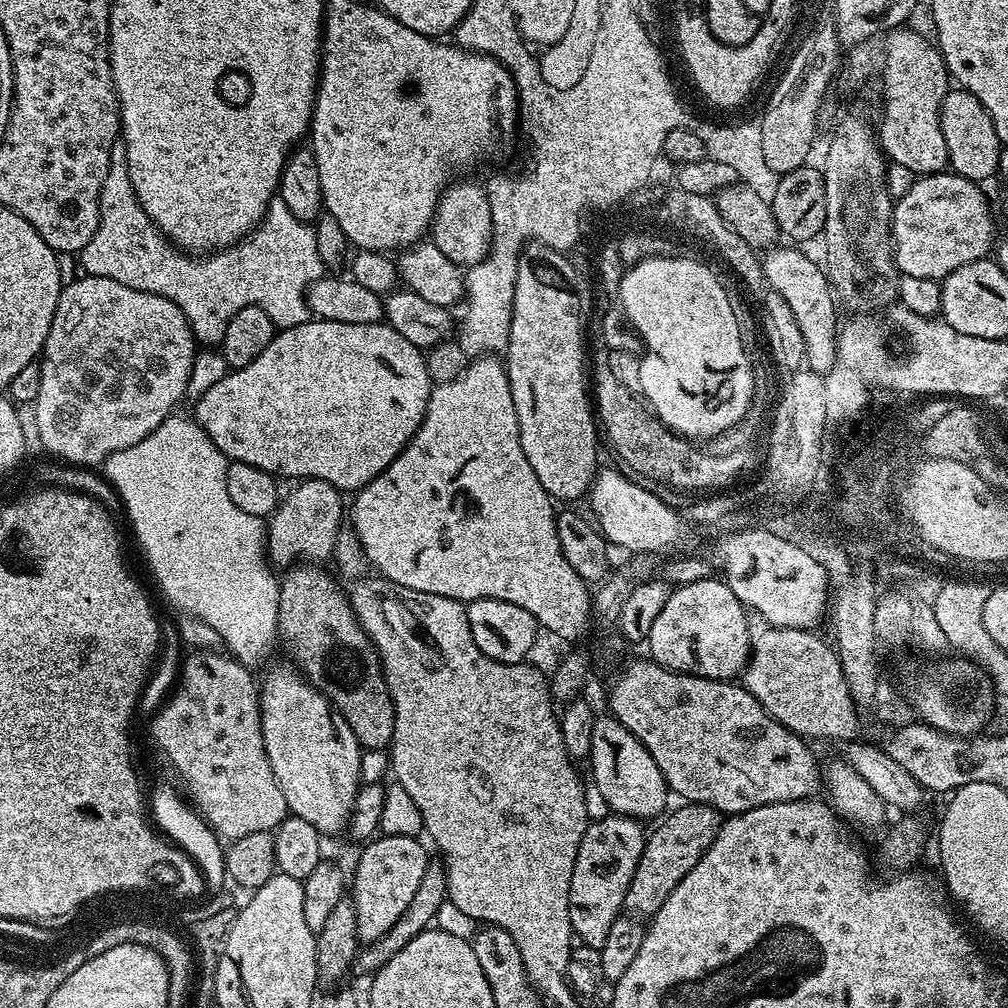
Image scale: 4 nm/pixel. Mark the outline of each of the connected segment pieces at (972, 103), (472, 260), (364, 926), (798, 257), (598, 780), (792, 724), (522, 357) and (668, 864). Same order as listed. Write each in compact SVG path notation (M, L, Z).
M949 90L940 107L940 125L942 138L946 138L948 168L951 171L957 176L977 182L985 182L984 180L997 175L1002 145L990 114L986 114L986 106L982 106L982 102L974 98L974 94L963 90Z
M449 184L436 203L430 239L438 246L438 250L442 250L442 254L446 254L446 258L450 258L450 262L460 265L461 269L467 270L473 264L482 262L492 244L492 219L487 191L476 184Z
M385 836L363 845L364 853L356 860L356 873L350 876L350 899L356 911L356 935L361 941L382 938L402 918L410 898L418 891L418 882L426 870L430 853L414 836Z
M773 246L763 253L764 279L767 287L776 292L782 298L786 298L794 319L798 322L798 330L802 330L802 342L804 343L804 364L810 371L828 373L837 367L838 357L836 354L836 338L838 335L838 319L836 320L836 308L838 301L832 291L832 283L828 281L828 273L819 263L816 264L804 252L799 252L799 247L780 248Z
M611 714L601 715L594 722L594 730L590 734L590 754L587 763L592 763L592 780L600 791L600 796L609 804L611 811L617 816L631 816L639 822L647 822L664 808L670 797L668 783L664 780L662 770L658 770L658 762L650 758L646 746L622 722L618 722Z
M771 626L761 627L761 632L755 633L754 639L750 644L750 655L747 664L744 666L742 673L742 683L748 689L750 694L754 694L756 701L763 706L769 716L773 716L779 724L786 726L796 736L803 736L809 741L812 740L840 740L839 742L852 742L857 739L856 736L860 732L860 716L862 716L861 709L856 707L854 698L850 698L850 686L846 686L846 678L842 674L842 666L840 665L840 658L836 655L836 649L831 643L828 644L820 636L815 636L815 631L807 628L773 628Z
M532 246L521 259L514 282L510 342L506 353L522 454L526 454L530 470L538 474L538 482L542 482L556 502L587 497L598 471L598 420L590 399L589 381L580 371L580 347L586 344L585 334L577 331L580 296L572 293L576 288L575 282L568 277L572 264L564 256L567 255L550 248Z
M691 802L679 806L680 808L660 823L653 833L647 835L646 844L634 870L634 876L630 878L630 886L624 899L624 912L633 918L655 916L662 902L670 898L674 886L682 882L682 878L697 865L702 854L713 844L723 824L721 813L715 808Z

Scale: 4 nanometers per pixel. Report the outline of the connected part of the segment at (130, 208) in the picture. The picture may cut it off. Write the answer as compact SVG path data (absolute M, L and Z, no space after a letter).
M117 142L112 147L110 154L110 166L106 170L106 178L104 185L100 191L100 221L98 222L98 230L94 230L94 238L90 238L90 242L86 242L84 249L78 254L78 260L84 267L83 271L89 276L101 276L102 278L114 278L114 282L122 282L122 286L130 286L130 290L142 290L146 294L158 294L162 298L170 298L170 302L174 302L174 306L178 306L178 310L182 310L182 314L186 318L186 322L191 326L192 333L196 335L197 341L201 345L212 344L219 345L220 339L226 334L226 326L230 322L230 318L234 318L234 314L238 314L238 310L242 310L246 306L253 304L262 310L266 310L266 314L270 314L270 322L274 322L277 329L293 328L299 324L306 323L310 318L308 310L308 285L317 279L325 271L325 264L318 254L318 238L316 237L316 229L307 220L299 220L294 218L294 214L290 214L285 204L279 198L273 199L268 209L264 212L258 227L251 232L250 235L244 237L238 244L232 244L228 248L219 249L215 254L205 255L203 258L193 258L187 252L181 252L174 244L170 244L165 236L154 226L154 222L150 222L150 218L146 214L146 210L142 210L142 206L138 202L138 198L134 194L134 186L128 177L128 161L124 159L123 143Z

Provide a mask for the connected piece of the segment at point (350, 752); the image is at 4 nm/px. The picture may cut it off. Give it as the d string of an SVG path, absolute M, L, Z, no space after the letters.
M285 664L274 665L265 674L264 680L262 676L262 683L258 688L260 725L266 758L270 758L270 770L274 770L274 778L282 790L282 798L286 798L286 806L291 815L310 822L320 834L343 833L352 816L354 798L360 784L360 743L354 730L350 730L346 718L342 718L342 714L333 708L332 701L327 700L313 684L308 683L299 671Z

